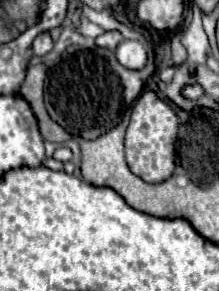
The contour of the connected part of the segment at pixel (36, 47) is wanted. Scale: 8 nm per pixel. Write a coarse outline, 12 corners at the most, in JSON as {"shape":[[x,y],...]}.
{"shape":[[42,32],[32,42],[36,56],[46,56],[52,50],[50,32]]}

